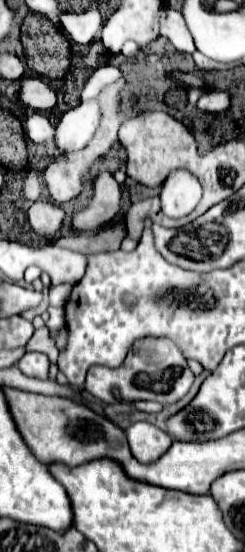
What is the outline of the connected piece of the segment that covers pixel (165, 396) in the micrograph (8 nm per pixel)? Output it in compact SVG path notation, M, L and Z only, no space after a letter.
M143 337L133 343L121 367L117 369L91 367L87 373L85 389L105 403L115 403L115 391L117 391L117 395L121 395L127 401L147 399L147 401L159 401L161 405L169 405L181 399L189 391L191 383L193 383L193 373L173 341L165 337Z

